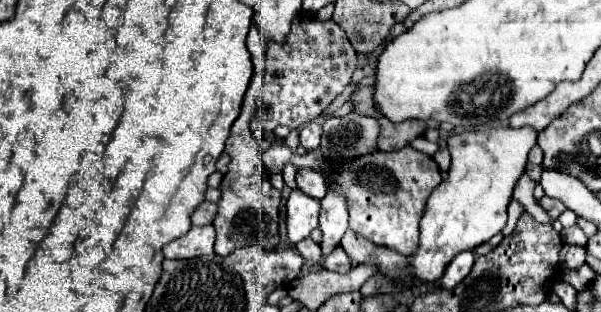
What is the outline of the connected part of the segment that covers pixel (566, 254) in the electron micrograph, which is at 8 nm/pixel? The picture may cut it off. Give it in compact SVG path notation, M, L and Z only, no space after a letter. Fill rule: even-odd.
M565 244L561 250L561 264L567 268L579 268L585 262L585 248L575 244Z

